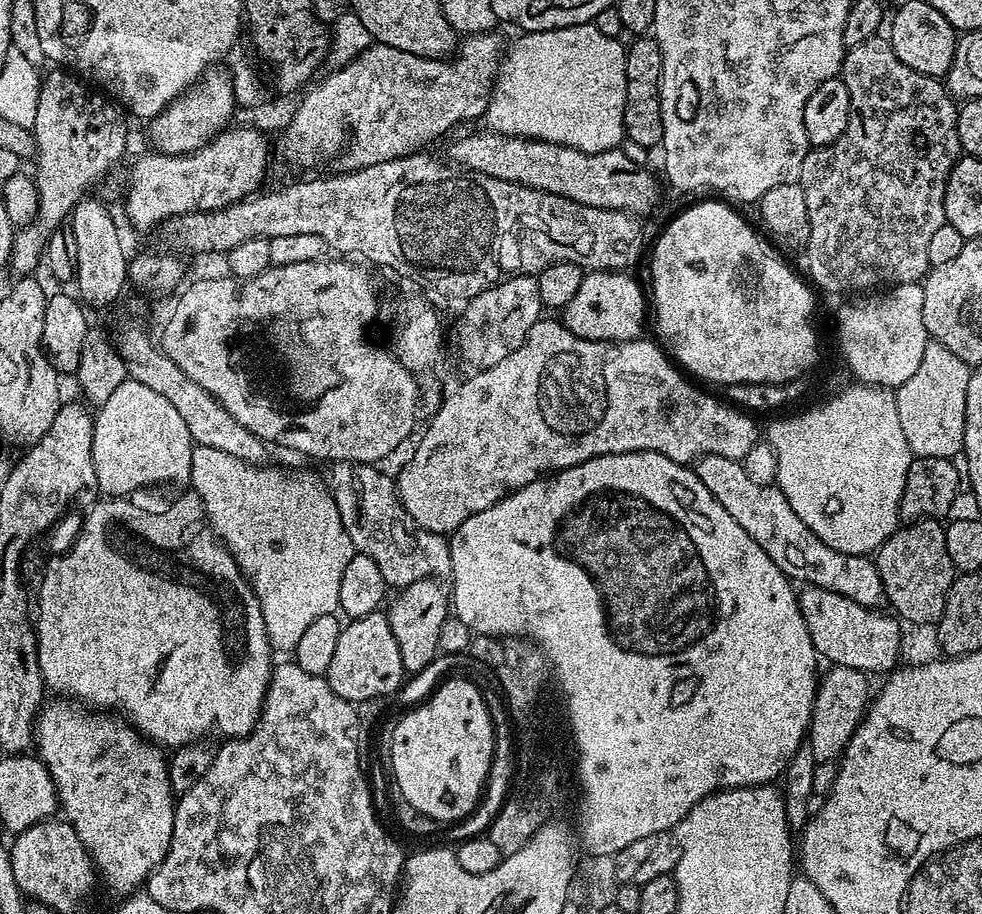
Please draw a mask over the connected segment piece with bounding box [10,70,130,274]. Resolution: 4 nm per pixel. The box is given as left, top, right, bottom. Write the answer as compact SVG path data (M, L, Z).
M67 70L52 71L56 72L50 73L48 77L45 75L40 81L38 106L31 128L32 136L36 140L34 181L38 194L38 208L37 216L13 235L10 268L11 271L20 272L16 274L32 274L39 264L41 267L50 234L54 234L54 230L71 217L73 208L85 199L87 192L84 191L91 184L98 183L123 158L124 152L129 151L130 128L124 125L125 113L103 91L89 86L81 77Z

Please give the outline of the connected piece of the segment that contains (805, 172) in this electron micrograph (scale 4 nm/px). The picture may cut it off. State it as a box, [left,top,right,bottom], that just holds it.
[798,34,962,294]

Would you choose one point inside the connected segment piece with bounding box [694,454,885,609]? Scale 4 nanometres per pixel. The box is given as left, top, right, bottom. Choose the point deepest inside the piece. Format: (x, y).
(762, 511)

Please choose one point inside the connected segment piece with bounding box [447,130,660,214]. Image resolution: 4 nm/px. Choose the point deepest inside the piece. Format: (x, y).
(611, 180)

